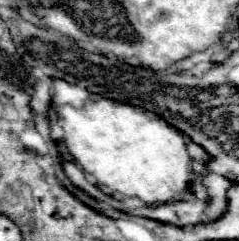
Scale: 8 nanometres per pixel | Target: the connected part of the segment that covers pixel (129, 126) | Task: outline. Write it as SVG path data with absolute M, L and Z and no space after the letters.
M109 99L87 101L83 107L61 105L53 109L57 113L57 123L63 129L63 143L67 151L73 155L73 161L81 165L81 169L87 175L91 175L95 185L107 187L111 191L119 191L127 197L139 197L147 205L167 203L173 199L175 193L189 189L187 175L191 173L191 157L187 155L185 137L181 131L165 123L155 113L149 113L133 105L115 105Z

